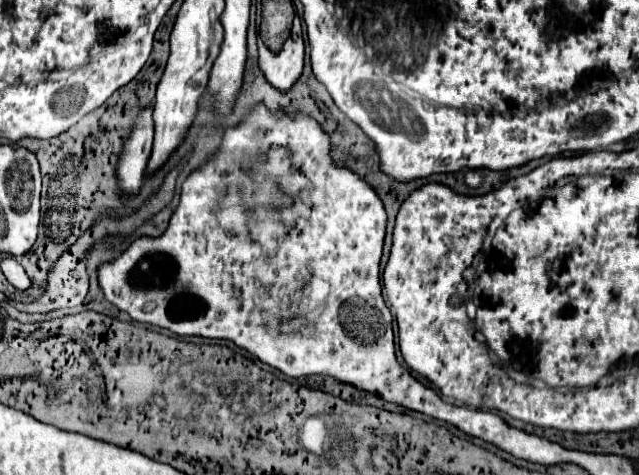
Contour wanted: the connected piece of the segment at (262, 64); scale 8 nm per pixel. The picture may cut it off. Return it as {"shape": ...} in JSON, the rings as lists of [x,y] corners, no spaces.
{"shape":[[[295,17],[291,35],[279,53],[273,53],[259,43],[259,69],[271,87],[279,89],[281,93],[291,91],[293,83],[303,71],[303,39],[299,17]]]}

